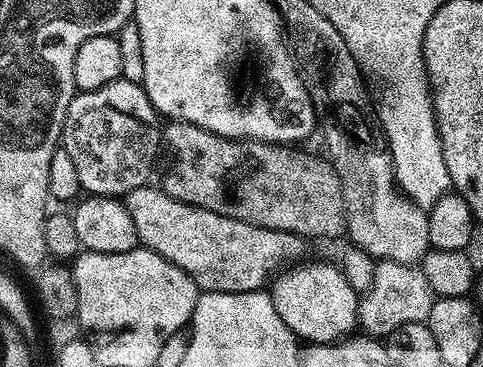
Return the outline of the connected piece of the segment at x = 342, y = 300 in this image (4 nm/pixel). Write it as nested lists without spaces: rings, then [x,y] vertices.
[[[303,262],[290,266],[293,267],[290,271],[282,270],[272,280],[274,283],[273,287],[271,283],[271,294],[275,309],[279,317],[283,317],[287,329],[291,329],[298,340],[308,341],[310,344],[338,342],[352,332],[349,331],[352,327],[358,326],[359,292],[351,289],[347,277],[343,277],[340,266]]]

